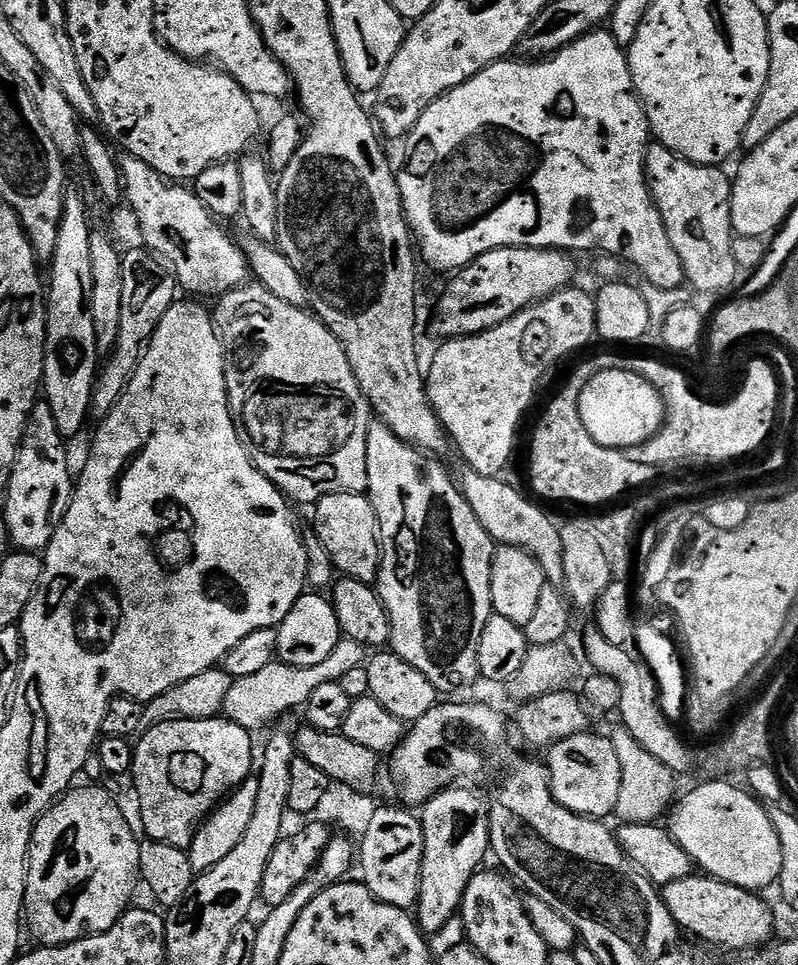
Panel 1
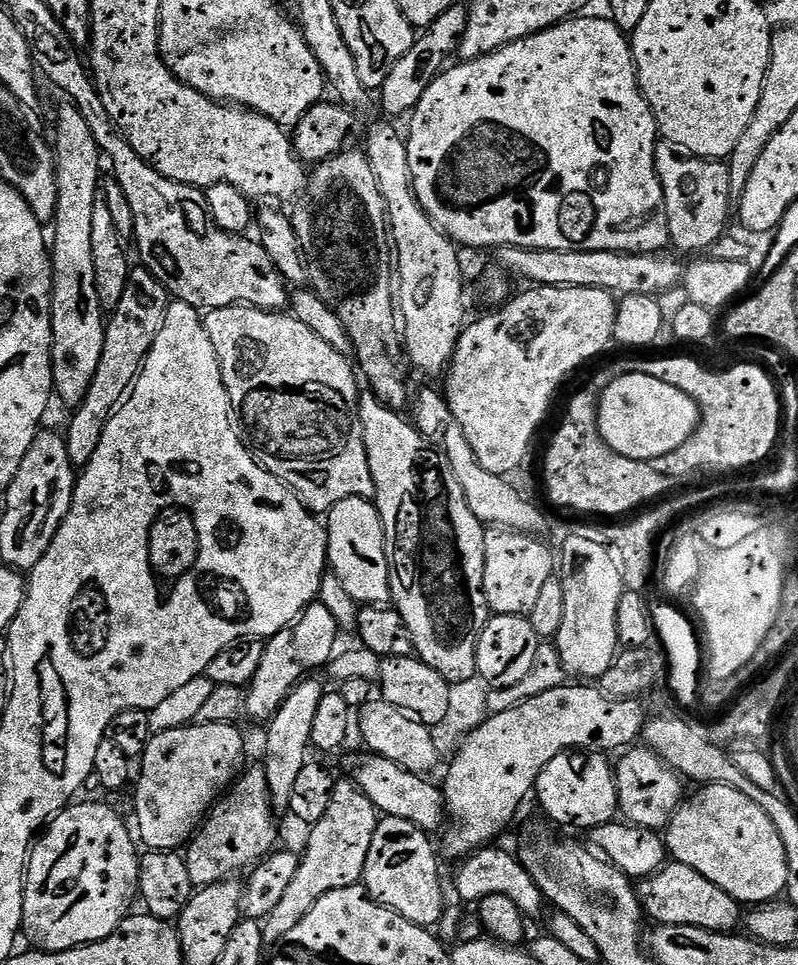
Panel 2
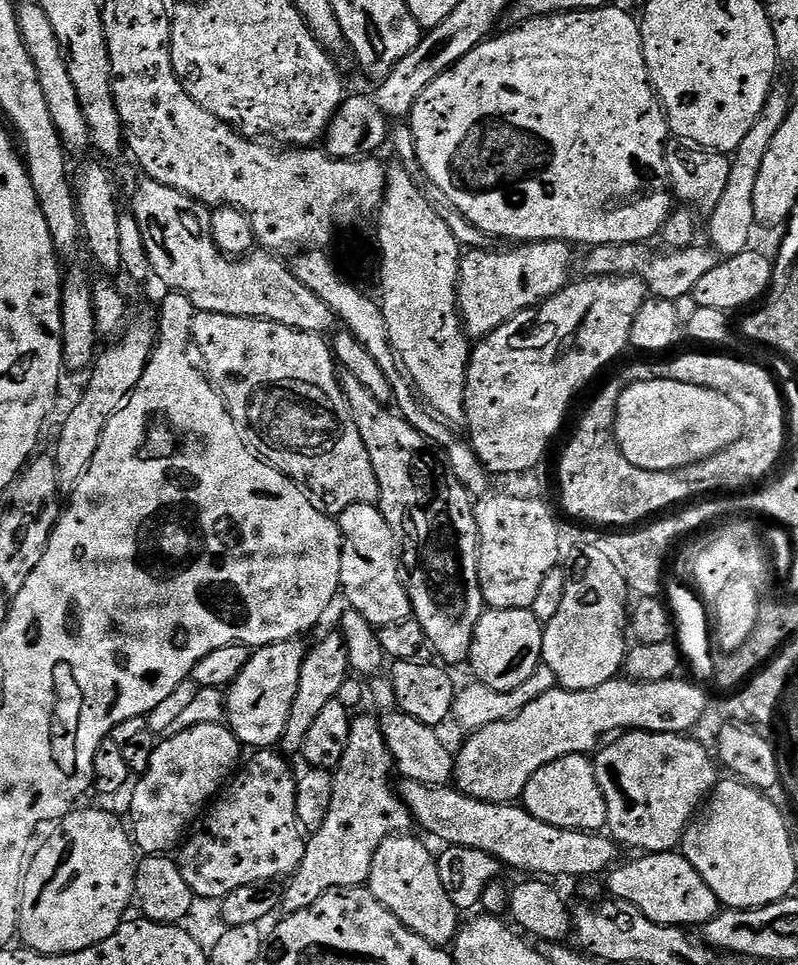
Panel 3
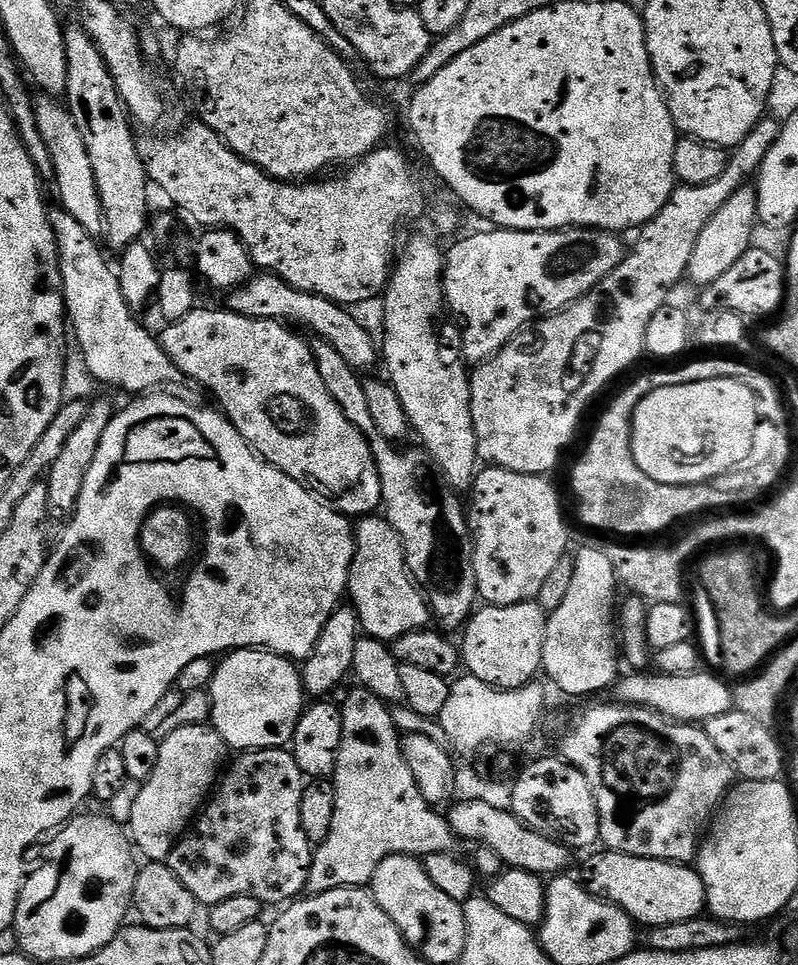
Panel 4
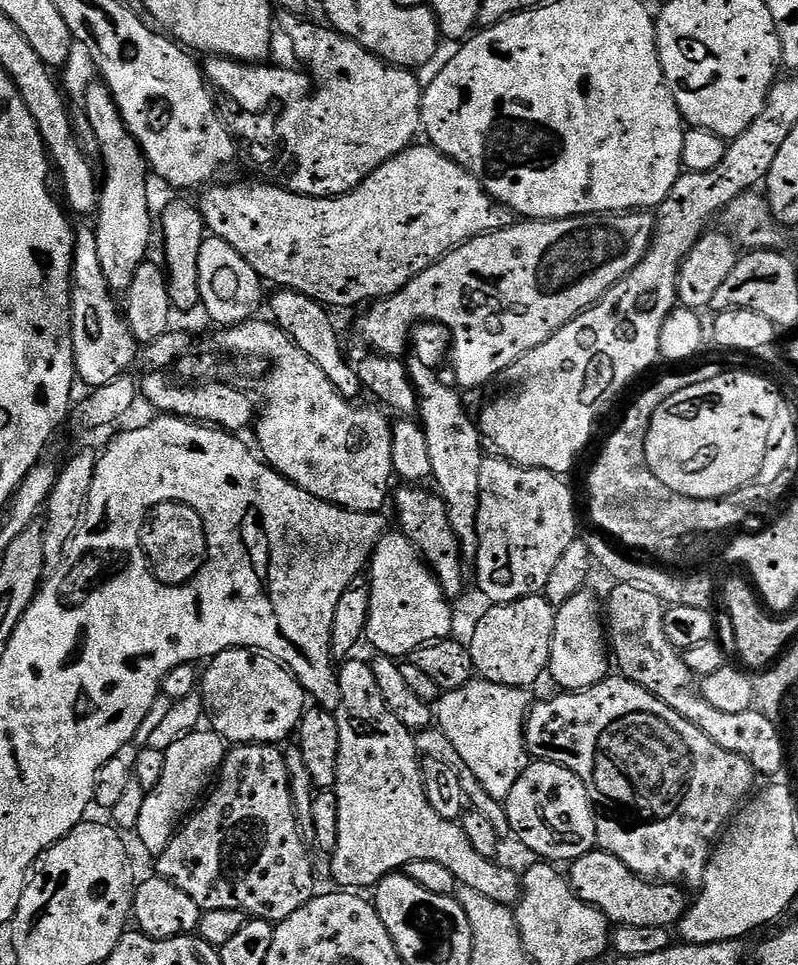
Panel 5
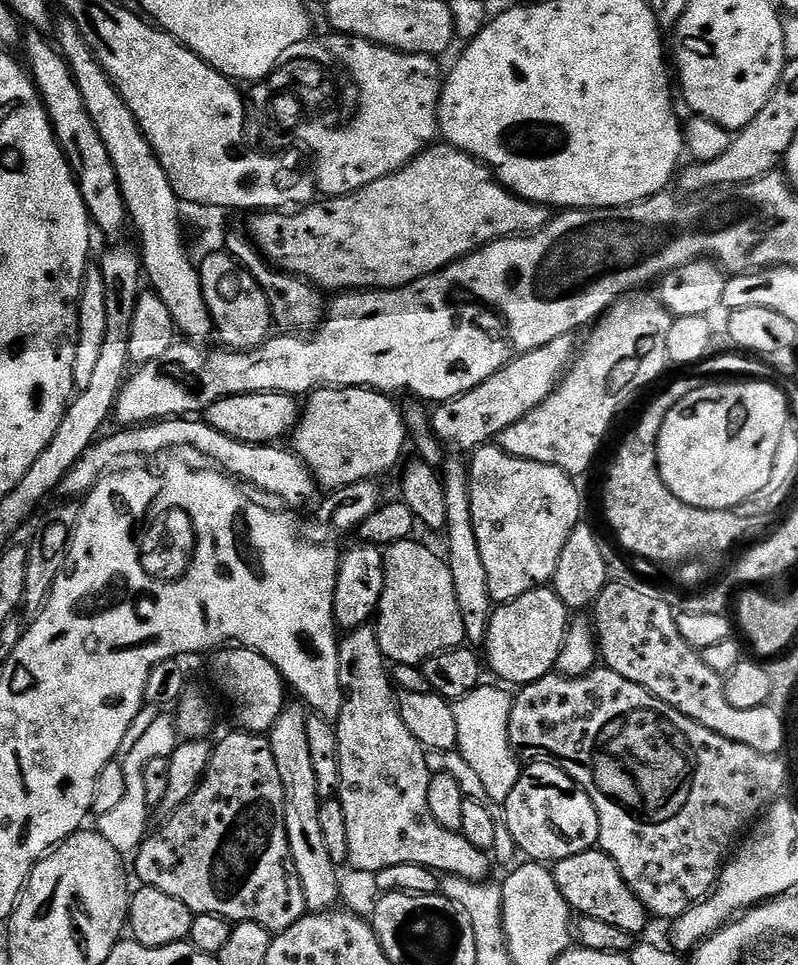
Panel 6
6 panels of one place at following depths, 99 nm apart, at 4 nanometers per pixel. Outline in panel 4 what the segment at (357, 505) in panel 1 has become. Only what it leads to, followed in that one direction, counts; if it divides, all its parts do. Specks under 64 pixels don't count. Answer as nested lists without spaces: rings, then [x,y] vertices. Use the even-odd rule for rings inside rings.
[[[369,514],[355,521],[354,531],[356,549],[348,575],[347,595],[351,607],[356,610],[363,635],[373,640],[391,642],[402,638],[402,634],[415,632],[417,628],[429,627],[428,602],[408,570],[400,535],[392,523],[383,515]]]

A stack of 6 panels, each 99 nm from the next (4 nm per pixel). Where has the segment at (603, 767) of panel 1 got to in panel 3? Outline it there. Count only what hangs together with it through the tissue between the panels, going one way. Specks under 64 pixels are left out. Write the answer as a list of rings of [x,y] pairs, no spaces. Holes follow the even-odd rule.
[[[584,754],[558,758],[542,766],[542,770],[526,782],[522,806],[534,818],[566,830],[600,832],[608,822],[606,798],[598,786],[595,763]]]

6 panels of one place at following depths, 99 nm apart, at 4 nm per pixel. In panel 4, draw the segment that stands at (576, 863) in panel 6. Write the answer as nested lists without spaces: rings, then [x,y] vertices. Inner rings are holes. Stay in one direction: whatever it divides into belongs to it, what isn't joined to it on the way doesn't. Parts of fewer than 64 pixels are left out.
[[[611,850],[599,851],[593,851],[593,856],[584,864],[584,887],[591,896],[618,906],[637,925],[645,929],[657,928],[670,926],[670,922],[690,922],[690,918],[705,915],[706,886],[695,867]]]

